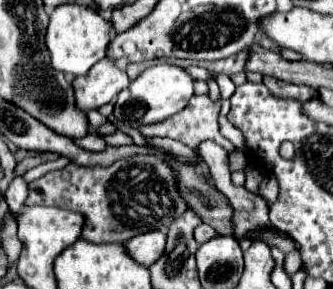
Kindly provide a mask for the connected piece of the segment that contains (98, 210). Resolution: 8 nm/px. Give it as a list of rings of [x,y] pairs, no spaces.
[[[142,155],[120,159],[110,167],[80,167],[70,163],[60,171],[50,171],[44,177],[32,181],[28,189],[30,191],[24,203],[26,207],[32,207],[32,205],[60,207],[60,209],[78,211],[80,215],[84,215],[84,227],[82,227],[80,239],[92,241],[92,243],[124,243],[138,233],[168,227],[176,215],[182,215],[188,209],[176,191],[174,173],[170,173],[170,167],[164,161],[156,161],[156,157],[142,157]]]

